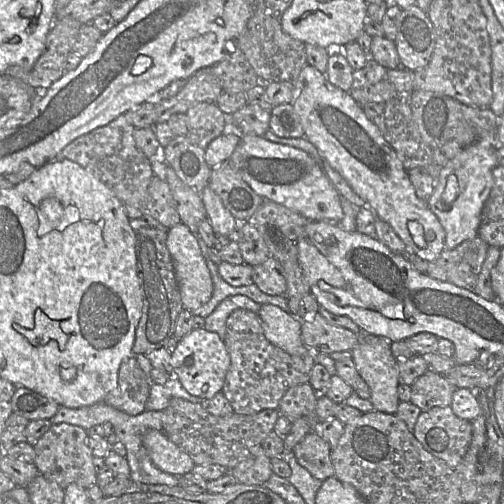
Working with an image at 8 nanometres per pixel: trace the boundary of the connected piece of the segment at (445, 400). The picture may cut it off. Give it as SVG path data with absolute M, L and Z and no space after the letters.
M428 369L411 385L410 402L422 411L433 407L447 407L451 405L456 387L450 384L444 375Z

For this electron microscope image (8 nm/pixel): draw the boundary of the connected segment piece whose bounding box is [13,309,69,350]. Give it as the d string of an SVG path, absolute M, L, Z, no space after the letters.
M41 309L34 313L35 325L27 329L18 324L13 324L13 329L21 334L33 346L46 344L50 340L57 341L60 350L65 350L69 335L60 328L60 321L49 318Z

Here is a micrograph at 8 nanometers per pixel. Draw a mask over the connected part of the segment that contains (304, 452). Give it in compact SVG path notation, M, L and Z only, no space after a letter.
M316 432L308 433L293 449L297 462L321 481L335 475L329 444Z

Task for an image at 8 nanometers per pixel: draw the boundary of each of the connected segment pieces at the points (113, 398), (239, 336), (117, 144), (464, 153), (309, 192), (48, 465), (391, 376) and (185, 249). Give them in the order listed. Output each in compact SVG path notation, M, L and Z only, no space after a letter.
M134 355L123 360L118 372L118 386L109 392L103 403L129 415L146 410L153 381L138 365Z
M247 309L234 310L226 321L225 346L231 363L225 377L222 393L234 413L250 415L264 409L278 409L285 393L294 386L308 383L316 364L316 349L300 355L291 355L273 345L264 335L258 313Z
M122 114L109 124L76 138L56 158L72 160L91 171L119 198L130 219L141 218L146 213L147 189L154 176L150 160L136 146L134 130Z
M497 133L495 137L484 137L469 146L463 147L455 157L441 167L439 176L434 178L434 191L427 200L427 205L437 216L445 230L446 249L453 249L462 242L477 235L481 222L482 210L493 186L493 169L498 165L497 149Z
M241 134L230 161L243 180L264 200L281 204L310 221L339 223L343 219L341 195L318 162L304 150L271 142L263 136Z
M69 423L53 425L39 439L33 442L35 457L33 463L39 474L48 480L56 482L65 489L75 483L88 489L96 484L96 468L93 464L93 454L87 444L88 433L80 426Z
M363 334L351 350L357 372L370 389L374 410L395 414L400 402L397 394L399 383L397 361L387 339Z
M182 222L167 231L171 254L185 309L192 311L207 304L214 285L197 237Z

